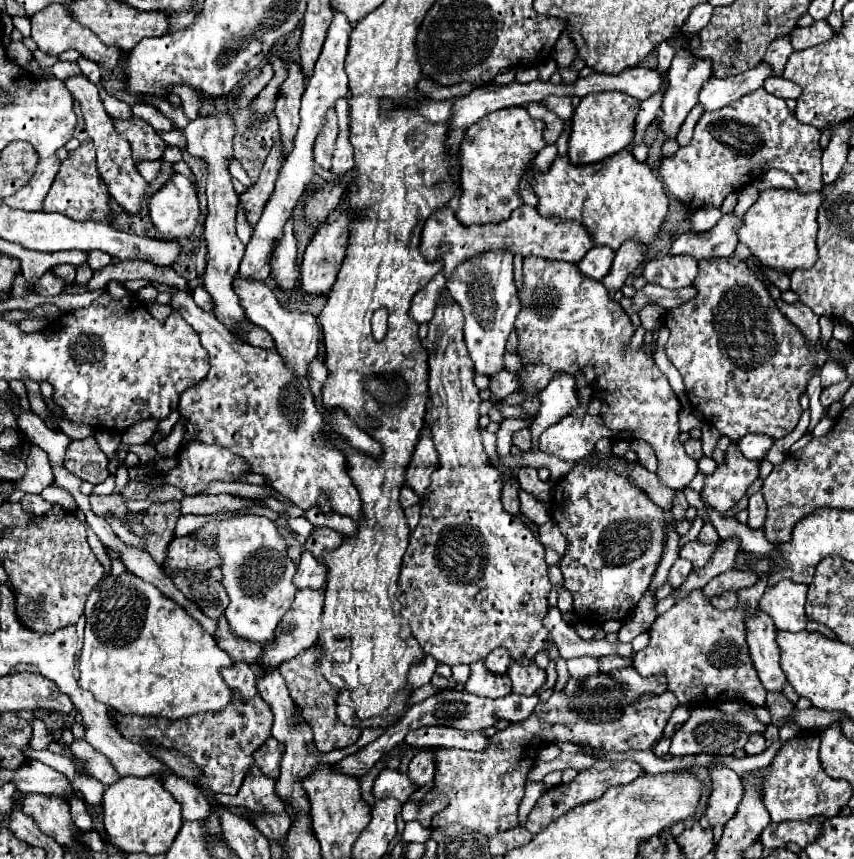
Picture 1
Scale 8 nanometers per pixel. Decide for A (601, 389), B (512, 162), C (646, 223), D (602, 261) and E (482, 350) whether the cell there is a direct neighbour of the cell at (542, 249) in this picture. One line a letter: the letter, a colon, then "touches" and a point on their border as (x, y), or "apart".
A: touches (550, 259)
B: touches (486, 223)
C: touches (567, 221)
D: touches (585, 253)
E: touches (479, 255)

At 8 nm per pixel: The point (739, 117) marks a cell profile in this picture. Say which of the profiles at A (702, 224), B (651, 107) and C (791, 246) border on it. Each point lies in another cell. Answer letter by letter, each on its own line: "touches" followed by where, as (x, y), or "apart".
A: touches (705, 209)
B: apart
C: touches (807, 191)

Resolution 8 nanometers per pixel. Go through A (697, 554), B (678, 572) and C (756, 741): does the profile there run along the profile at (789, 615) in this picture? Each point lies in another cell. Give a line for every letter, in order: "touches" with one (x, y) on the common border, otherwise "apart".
A: apart
B: apart
C: apart

